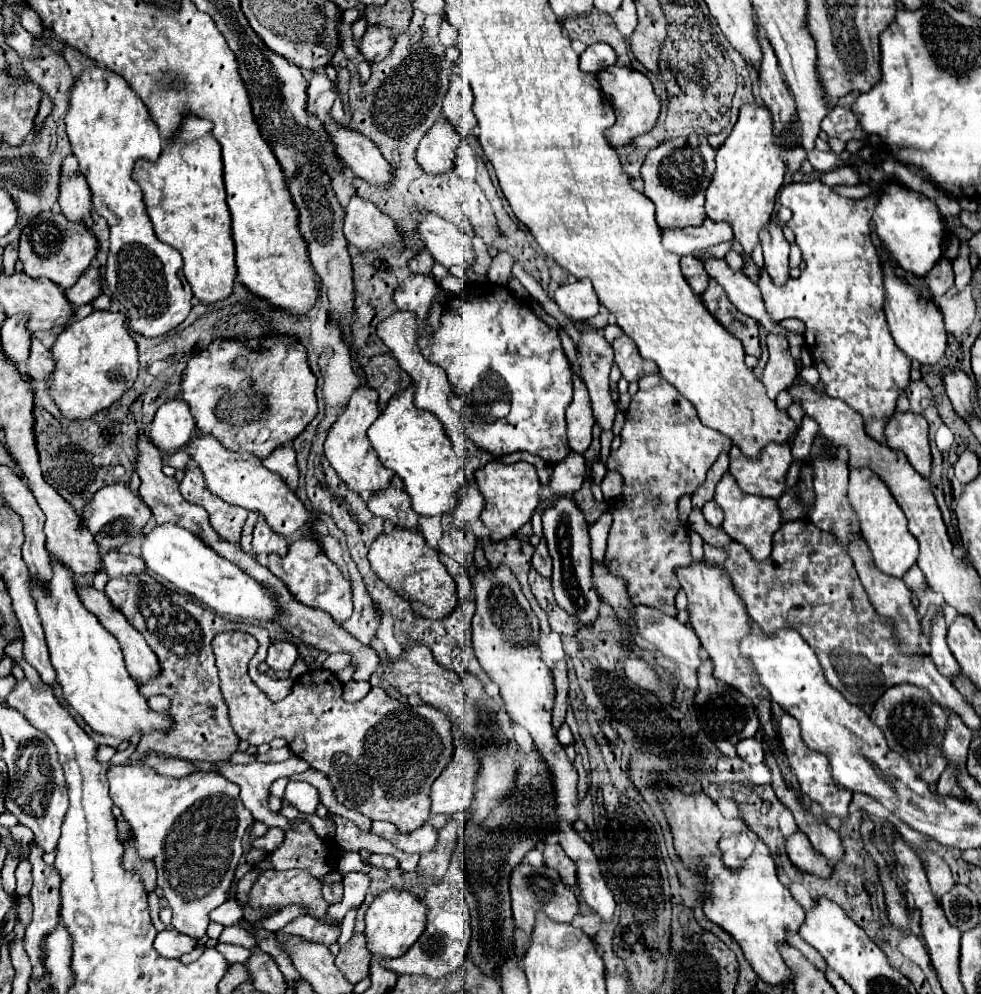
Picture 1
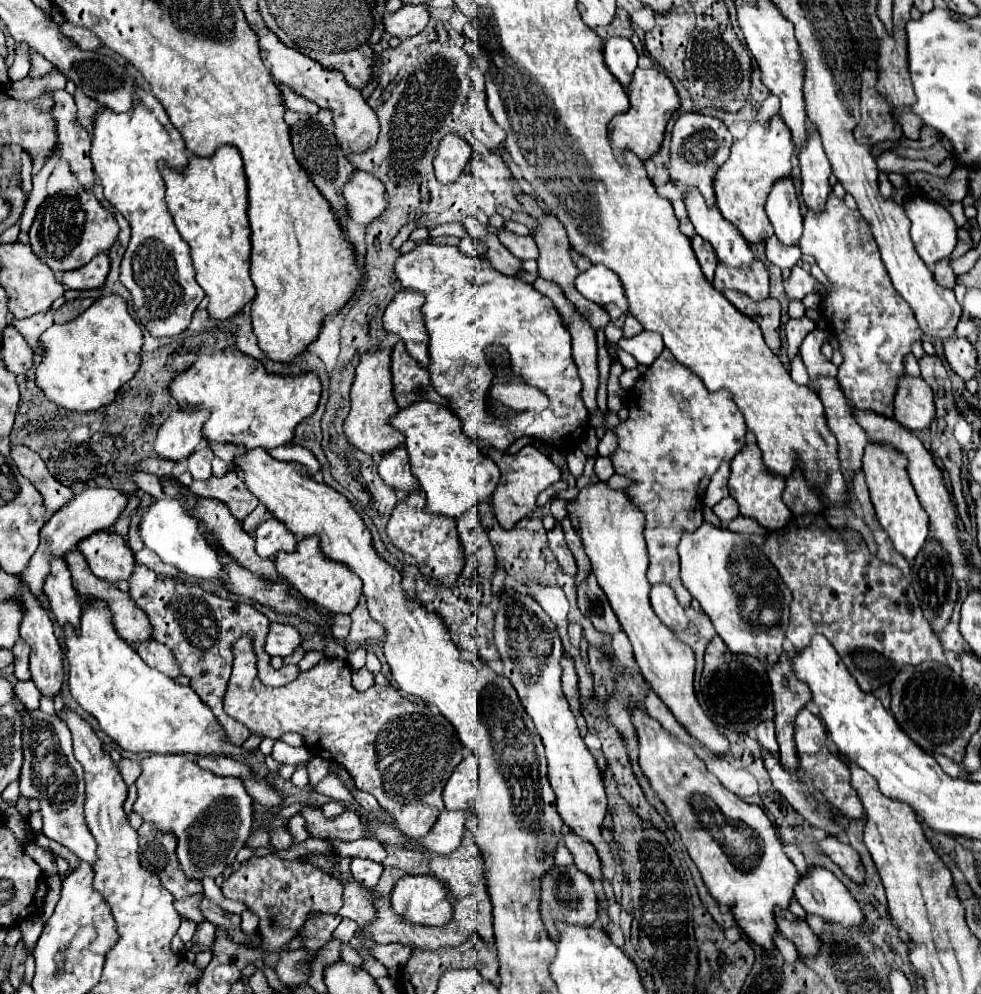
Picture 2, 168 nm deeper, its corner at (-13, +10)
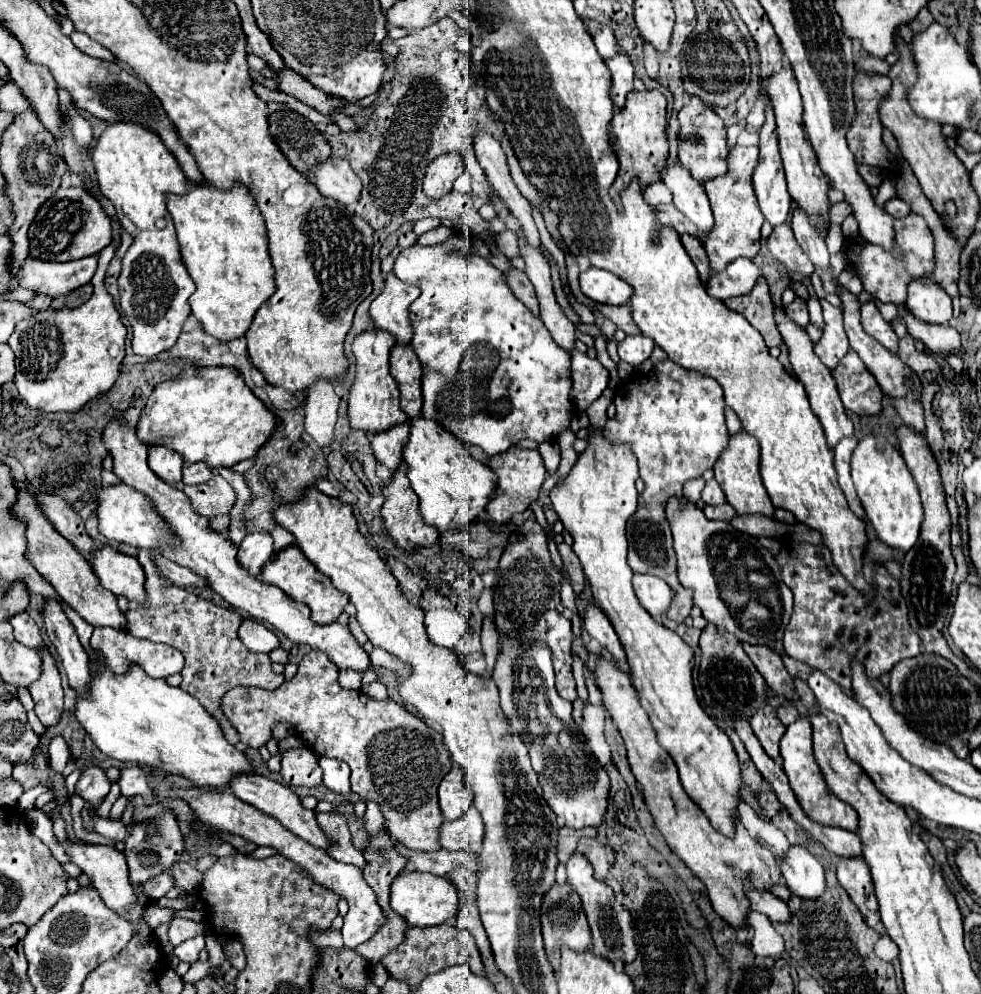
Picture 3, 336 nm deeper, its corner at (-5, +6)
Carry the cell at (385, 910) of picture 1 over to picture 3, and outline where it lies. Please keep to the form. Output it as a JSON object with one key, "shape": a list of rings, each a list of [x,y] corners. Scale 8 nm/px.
{"shape":[[[410,872],[404,876],[398,876],[392,882],[392,894],[390,894],[390,908],[400,914],[408,926],[438,926],[446,922],[450,916],[458,910],[458,890],[456,886],[442,876],[436,874],[422,874],[422,872]]]}

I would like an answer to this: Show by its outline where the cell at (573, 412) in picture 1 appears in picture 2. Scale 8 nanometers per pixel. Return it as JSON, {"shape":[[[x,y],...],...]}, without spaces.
{"shape":[[[536,278],[533,283],[538,292],[548,296],[554,302],[554,308],[564,320],[564,326],[572,334],[572,358],[578,366],[580,378],[584,382],[582,400],[590,412],[596,410],[596,388],[598,388],[598,364],[596,364],[596,334],[592,326],[574,310],[574,304],[562,298],[562,290],[554,286],[554,282],[546,282],[544,278]]]}

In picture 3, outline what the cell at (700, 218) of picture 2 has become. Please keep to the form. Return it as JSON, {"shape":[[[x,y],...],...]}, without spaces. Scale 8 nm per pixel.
{"shape":[[[672,166],[662,172],[662,180],[674,194],[674,206],[698,226],[698,238],[704,238],[714,226],[714,216],[704,186],[694,182],[682,166]]]}

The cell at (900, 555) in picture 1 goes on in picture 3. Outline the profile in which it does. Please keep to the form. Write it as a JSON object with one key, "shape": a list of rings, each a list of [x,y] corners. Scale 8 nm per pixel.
{"shape":[[[866,436],[864,440],[858,442],[854,454],[852,454],[852,480],[858,492],[858,498],[866,510],[866,516],[870,524],[874,526],[878,538],[902,552],[908,552],[920,532],[920,522],[922,522],[922,506],[920,506],[920,496],[916,482],[906,468],[904,458],[892,444],[886,448],[880,448],[874,436]]]}

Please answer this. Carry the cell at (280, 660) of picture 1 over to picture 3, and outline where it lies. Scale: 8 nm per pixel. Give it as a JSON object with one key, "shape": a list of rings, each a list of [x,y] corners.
{"shape":[[[244,620],[240,626],[240,640],[246,644],[248,650],[252,652],[262,652],[270,654],[272,650],[280,648],[280,640],[274,632],[270,632],[264,624],[254,622],[254,620]]]}

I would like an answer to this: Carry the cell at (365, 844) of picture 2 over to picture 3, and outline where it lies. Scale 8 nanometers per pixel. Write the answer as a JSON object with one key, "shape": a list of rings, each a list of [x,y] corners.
{"shape":[[[238,774],[230,780],[230,790],[236,798],[242,798],[242,802],[252,804],[254,808],[258,808],[260,812],[274,816],[278,822],[282,822],[282,826],[286,826],[290,832],[294,832],[296,836],[300,836],[302,840],[306,840],[308,844],[312,844],[314,848],[322,848],[322,850],[330,850],[332,846],[336,846],[336,842],[332,842],[330,838],[326,838],[326,834],[322,832],[322,828],[316,822],[316,816],[312,810],[306,810],[300,804],[300,798],[288,788],[282,786],[280,782],[268,780],[264,776],[258,774]]]}

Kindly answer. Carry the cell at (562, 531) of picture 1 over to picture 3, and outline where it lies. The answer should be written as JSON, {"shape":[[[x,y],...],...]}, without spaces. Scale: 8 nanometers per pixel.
{"shape":[[[588,604],[584,612],[584,628],[600,646],[604,646],[612,656],[624,660],[626,654],[622,650],[622,644],[618,642],[618,636],[614,634],[614,628],[610,626],[608,618],[602,614],[602,610],[596,604]]]}

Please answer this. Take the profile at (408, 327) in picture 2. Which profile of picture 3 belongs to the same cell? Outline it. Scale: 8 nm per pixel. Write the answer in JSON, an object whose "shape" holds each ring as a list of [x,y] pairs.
{"shape":[[[392,272],[386,276],[386,288],[370,304],[370,316],[378,330],[396,338],[398,344],[410,344],[414,330],[410,324],[410,306],[420,296],[416,286],[404,284]]]}

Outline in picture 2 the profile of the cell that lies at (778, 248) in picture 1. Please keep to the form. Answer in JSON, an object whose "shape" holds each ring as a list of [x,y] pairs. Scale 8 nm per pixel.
{"shape":[[[792,176],[774,182],[766,200],[766,214],[774,226],[778,240],[794,246],[802,236],[802,214]]]}

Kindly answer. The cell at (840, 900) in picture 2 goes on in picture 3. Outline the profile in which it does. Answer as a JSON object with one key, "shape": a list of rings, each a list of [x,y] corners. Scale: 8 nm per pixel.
{"shape":[[[792,846],[786,852],[780,870],[786,880],[786,886],[800,900],[818,900],[824,896],[826,892],[824,868],[808,850]]]}

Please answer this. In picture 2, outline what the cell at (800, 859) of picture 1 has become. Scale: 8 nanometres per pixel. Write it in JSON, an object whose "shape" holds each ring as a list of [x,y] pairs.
{"shape":[[[828,836],[828,838],[820,840],[820,848],[842,868],[842,872],[844,872],[852,882],[862,884],[862,882],[866,880],[866,872],[864,872],[860,854],[858,854],[850,844],[844,844],[844,842],[840,842],[838,838]]]}

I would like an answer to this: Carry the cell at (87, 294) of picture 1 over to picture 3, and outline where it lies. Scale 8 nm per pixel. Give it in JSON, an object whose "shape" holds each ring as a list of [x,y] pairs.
{"shape":[[[86,256],[62,264],[32,260],[22,268],[22,272],[18,272],[18,282],[22,288],[30,288],[38,294],[48,294],[56,298],[88,284],[96,274],[96,264],[96,256]]]}

